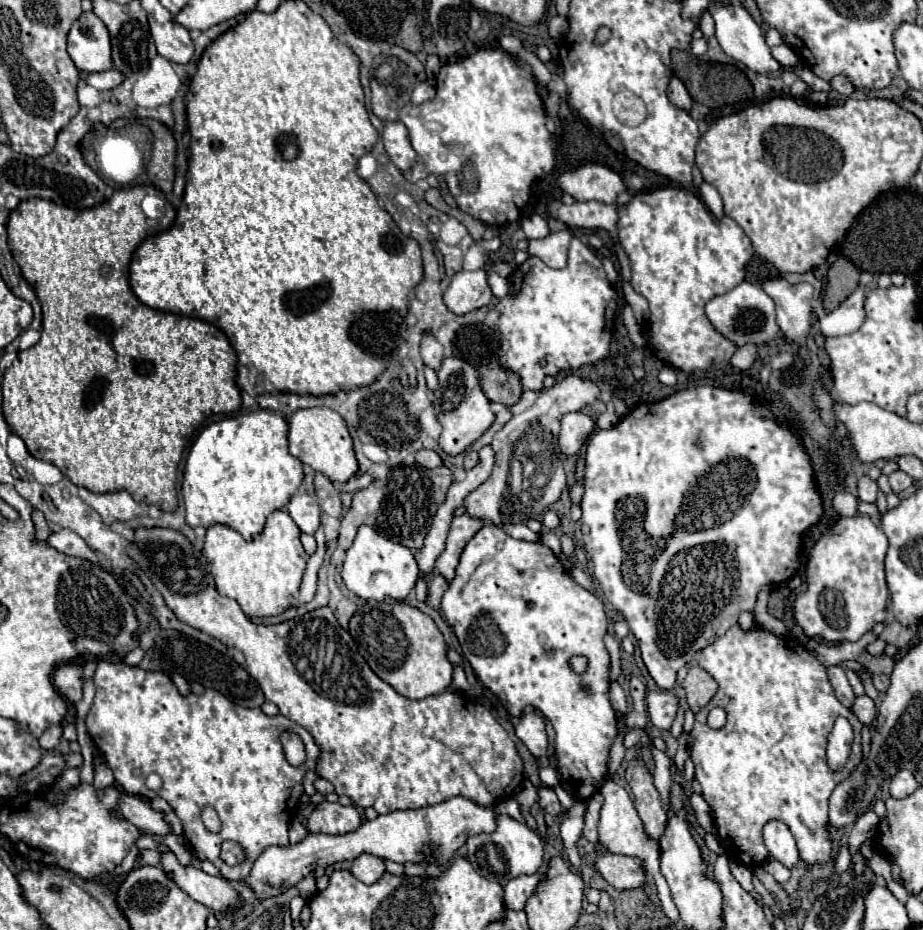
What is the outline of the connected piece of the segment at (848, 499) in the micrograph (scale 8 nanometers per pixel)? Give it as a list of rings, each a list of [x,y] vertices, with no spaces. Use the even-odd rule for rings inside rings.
[[[836,492],[836,496],[834,496],[834,510],[840,516],[856,516],[858,514],[856,506],[858,506],[858,500],[852,494]]]

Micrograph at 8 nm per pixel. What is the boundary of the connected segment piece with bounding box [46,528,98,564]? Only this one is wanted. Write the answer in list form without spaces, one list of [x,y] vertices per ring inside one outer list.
[[[60,528],[58,532],[52,532],[46,540],[46,544],[62,554],[68,554],[68,556],[76,556],[76,558],[88,558],[90,562],[96,562],[98,564],[98,558],[94,556],[94,552],[88,548],[88,544],[72,530],[64,530]]]

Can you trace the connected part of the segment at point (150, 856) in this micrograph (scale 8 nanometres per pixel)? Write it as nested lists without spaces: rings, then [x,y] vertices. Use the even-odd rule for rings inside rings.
[[[142,850],[138,860],[136,860],[136,868],[138,866],[144,866],[144,864],[150,864],[150,866],[158,866],[160,864],[160,852],[158,850]]]

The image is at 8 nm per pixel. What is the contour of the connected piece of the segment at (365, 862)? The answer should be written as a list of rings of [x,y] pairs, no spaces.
[[[360,854],[354,862],[352,862],[352,868],[350,872],[354,874],[354,878],[358,878],[360,882],[364,884],[372,884],[380,878],[380,874],[384,874],[384,862],[376,856],[370,856],[370,854]]]

